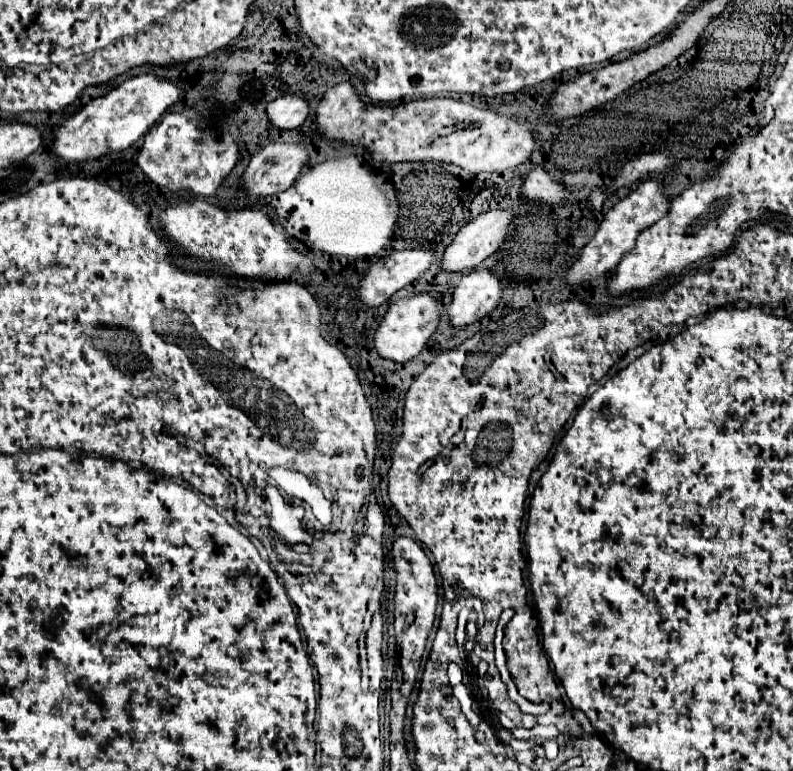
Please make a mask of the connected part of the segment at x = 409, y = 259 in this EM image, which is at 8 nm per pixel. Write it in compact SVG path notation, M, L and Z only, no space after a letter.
M419 247L391 253L369 267L359 283L359 297L369 307L379 307L393 293L417 281L435 261L435 249Z

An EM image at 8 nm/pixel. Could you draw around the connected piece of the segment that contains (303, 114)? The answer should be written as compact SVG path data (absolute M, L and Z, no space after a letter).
M283 95L267 105L269 121L281 129L297 129L309 115L309 101L303 95Z

